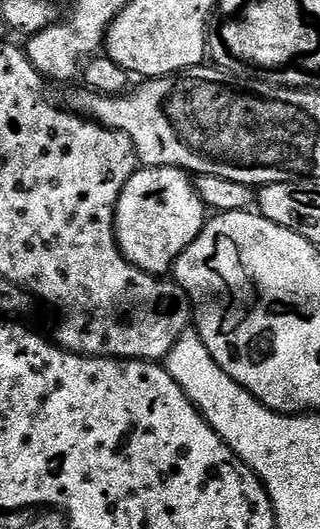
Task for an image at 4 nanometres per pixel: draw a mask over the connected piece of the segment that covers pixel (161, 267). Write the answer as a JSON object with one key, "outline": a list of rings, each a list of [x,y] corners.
{"outline":[[[140,167],[128,179],[114,212],[114,234],[118,237],[118,249],[137,267],[146,273],[166,275],[173,270],[180,254],[197,239],[206,226],[208,208],[195,185],[195,178],[185,169],[172,167]]]}

